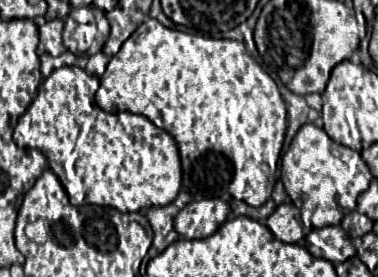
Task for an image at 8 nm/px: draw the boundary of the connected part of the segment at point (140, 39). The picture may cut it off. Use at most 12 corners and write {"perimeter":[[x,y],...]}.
{"perimeter":[[144,21],[96,91],[194,199],[260,207],[286,103],[242,41]]}

